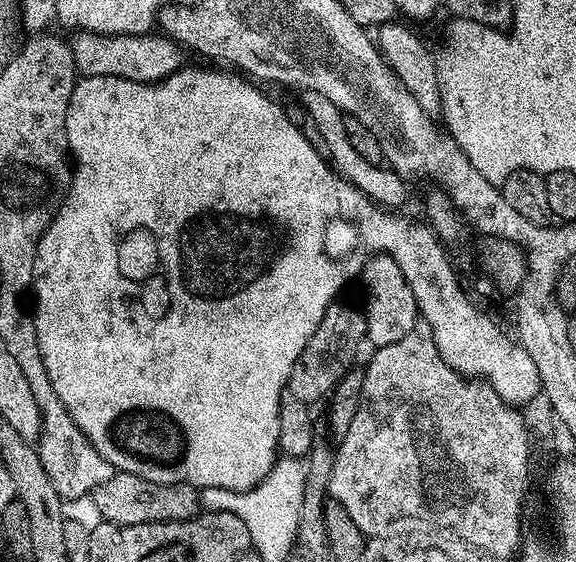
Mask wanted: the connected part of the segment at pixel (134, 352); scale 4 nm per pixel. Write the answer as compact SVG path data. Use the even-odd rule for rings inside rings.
M182 67L172 73L171 76L165 77L162 81L132 81L131 79L123 79L122 77L86 77L82 76L77 84L73 86L73 94L69 100L67 107L67 115L65 116L65 126L67 127L67 139L69 140L69 152L72 160L75 162L73 171L73 182L69 188L69 193L65 197L65 201L61 205L61 209L53 216L53 222L47 227L47 231L39 239L37 244L37 254L35 255L35 263L33 264L33 283L31 286L31 294L33 293L33 309L31 308L31 316L33 326L35 327L35 335L39 339L39 351L43 355L43 367L47 367L47 379L51 379L51 387L55 387L55 392L59 394L59 399L63 399L63 407L67 407L67 411L71 415L71 419L75 419L75 423L89 437L90 443L95 447L95 451L99 451L99 455L103 455L103 459L107 459L107 463L113 465L114 470L130 473L131 475L139 475L143 479L151 479L155 483L188 483L195 485L201 489L254 489L259 482L264 481L268 473L273 470L273 466L279 460L279 411L281 410L281 399L286 392L289 384L289 376L295 367L295 363L299 359L299 355L303 355L303 347L307 347L307 343L311 339L311 335L315 335L315 327L319 327L319 323L323 319L323 315L327 311L327 307L334 304L338 300L337 297L341 293L341 288L348 281L353 281L362 276L365 262L370 256L371 250L369 245L381 255L388 255L394 261L399 263L399 271L403 271L403 275L407 279L407 283L411 287L411 291L417 300L417 312L430 327L433 328L433 338L435 339L435 347L439 347L439 355L451 366L455 372L470 379L480 379L486 381L492 389L494 389L508 405L514 407L525 407L528 401L533 401L542 392L541 380L539 379L539 367L535 367L535 359L531 359L531 355L527 355L527 351L519 343L515 343L512 336L509 337L465 294L465 289L461 286L461 281L457 278L457 273L453 270L453 265L449 262L449 257L445 254L446 246L437 238L436 233L429 228L428 224L420 223L416 225L413 221L408 221L405 217L396 217L396 212L390 211L388 208L375 204L367 195L363 195L363 191L355 188L346 177L341 176L332 164L320 153L315 151L315 147L311 147L309 140L301 134L296 120L291 116L288 117L261 88L252 80L246 79L240 72L226 71L221 67L213 67L217 69L188 69ZM129 405L153 405L157 409L166 409L167 412L173 413L173 417L177 417L177 421L181 421L181 425L185 425L185 433L189 433L189 461L185 461L185 465L181 465L181 469L153 469L153 465L141 465L141 461L133 461L133 457L125 457L125 453L121 453L118 449L113 449L113 445L109 445L109 437L105 437L105 429L109 425L109 421L113 421L113 413L118 413L121 409L126 409Z

